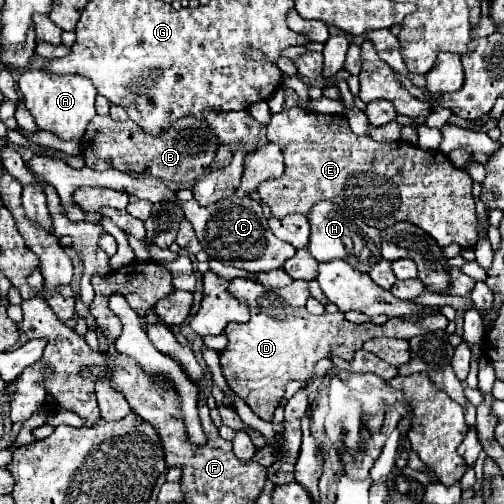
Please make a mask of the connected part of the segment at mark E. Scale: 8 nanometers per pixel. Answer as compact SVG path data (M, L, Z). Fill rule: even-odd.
M284 107L278 115L272 115L272 121L270 121L270 125L268 125L266 137L268 137L270 143L278 143L280 149L282 149L282 155L284 155L284 173L282 173L282 177L278 177L278 179L274 179L274 181L264 181L264 183L260 183L258 189L256 189L258 195L260 195L260 199L270 205L272 215L276 215L276 217L286 217L286 215L290 215L290 213L308 213L308 211L312 209L312 205L316 205L318 201L334 201L334 203L338 203L340 207L354 211L354 213L360 215L370 227L376 227L376 229L392 227L392 225L398 223L398 221L410 221L410 223L418 225L424 233L428 233L440 247L446 247L446 245L450 245L450 243L458 243L460 247L468 249L468 247L474 247L474 245L476 245L476 241L478 241L476 221L478 221L478 219L476 219L474 197L472 197L472 177L470 177L464 169L454 167L454 165L450 163L450 159L448 159L444 153L440 153L438 149L436 149L436 151L424 151L424 149L420 149L420 147L416 147L416 145L410 145L410 143L406 143L406 141L402 141L402 139L392 141L392 143L378 143L378 141L370 139L368 135L354 135L354 133L350 131L350 125L348 125L348 121L346 121L344 115L322 115L322 113L306 111L306 109L302 109L302 107Z

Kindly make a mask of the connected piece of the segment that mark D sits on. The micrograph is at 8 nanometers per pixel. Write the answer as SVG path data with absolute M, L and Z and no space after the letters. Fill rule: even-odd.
M236 277L230 281L230 293L234 297L242 297L250 305L250 321L248 323L228 323L224 329L224 335L228 337L226 349L220 353L220 365L222 375L226 379L226 385L264 421L272 421L274 409L280 405L286 385L290 381L310 381L314 379L314 367L320 359L332 359L340 357L352 363L352 357L368 339L376 337L400 337L400 339L412 339L416 335L424 335L430 331L446 329L448 319L442 313L426 315L424 319L392 319L384 325L374 323L362 323L354 325L344 319L344 313L322 313L312 315L306 311L306 299L308 299L308 287L304 287L306 295L302 295L302 289L280 287L280 289L268 289L256 281Z

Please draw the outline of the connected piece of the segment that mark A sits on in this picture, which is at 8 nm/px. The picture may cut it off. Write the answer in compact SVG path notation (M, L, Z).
M34 57L32 69L28 69L26 73L20 75L18 89L22 93L24 105L34 115L38 129L50 131L64 141L70 141L70 139L80 141L84 137L86 125L96 115L94 99L96 99L98 93L96 93L92 81L88 77L82 77L82 75L54 75L54 73L48 73L46 69L42 69L44 63L46 63L44 57Z

